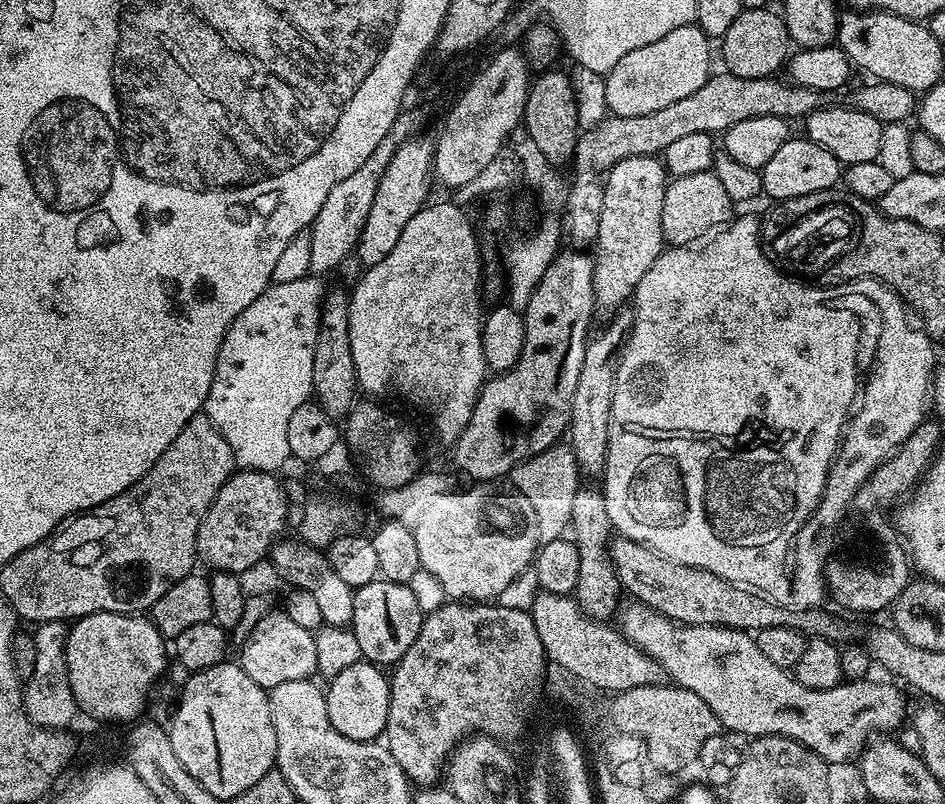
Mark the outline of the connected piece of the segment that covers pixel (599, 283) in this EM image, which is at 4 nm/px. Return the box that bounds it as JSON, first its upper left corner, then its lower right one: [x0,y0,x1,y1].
[594,155,666,318]

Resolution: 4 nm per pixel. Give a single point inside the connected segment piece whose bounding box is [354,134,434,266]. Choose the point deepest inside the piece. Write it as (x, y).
(403, 190)

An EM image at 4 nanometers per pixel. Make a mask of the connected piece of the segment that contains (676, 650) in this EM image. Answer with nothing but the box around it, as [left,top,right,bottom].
[618,602,905,766]

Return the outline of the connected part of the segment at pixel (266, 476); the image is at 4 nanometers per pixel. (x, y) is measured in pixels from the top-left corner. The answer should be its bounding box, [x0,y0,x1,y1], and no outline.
[196,470,289,574]

